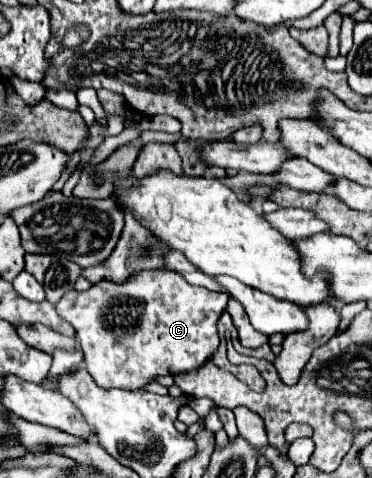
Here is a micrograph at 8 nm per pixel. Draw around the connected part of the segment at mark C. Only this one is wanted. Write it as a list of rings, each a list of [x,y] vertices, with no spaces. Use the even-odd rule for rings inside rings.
[[[167,269],[163,273],[135,273],[135,277],[129,277],[123,285],[101,281],[83,293],[71,289],[57,303],[57,313],[73,325],[77,341],[85,353],[87,371],[99,387],[137,391],[149,385],[155,377],[163,377],[167,373],[187,373],[193,371],[195,365],[209,361],[213,351],[219,347],[217,319],[227,301],[229,297],[225,293],[189,285],[179,273]]]

